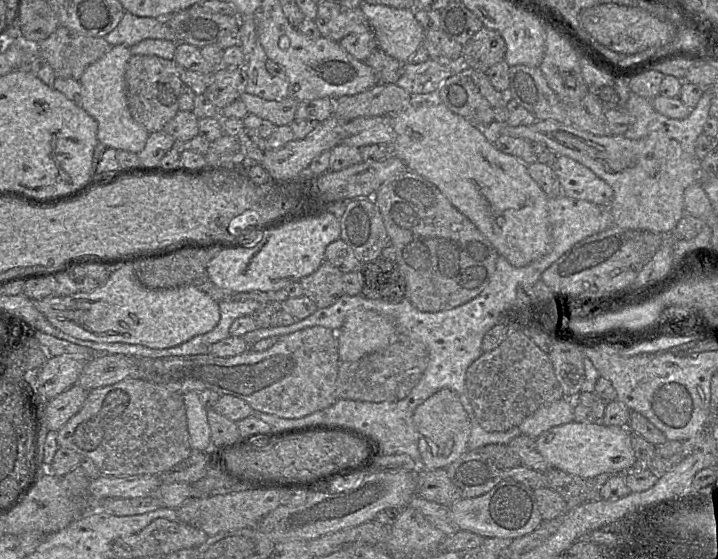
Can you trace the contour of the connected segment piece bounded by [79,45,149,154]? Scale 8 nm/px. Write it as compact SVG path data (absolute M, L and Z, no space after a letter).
M115 45L86 68L79 82L82 86L80 106L98 123L98 142L115 150L140 153L149 136L148 131L132 117L126 96L125 70L132 56L130 47Z

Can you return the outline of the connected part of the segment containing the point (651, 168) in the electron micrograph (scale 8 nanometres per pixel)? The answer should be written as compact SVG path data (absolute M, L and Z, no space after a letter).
M495 120L489 125L476 126L491 143L501 136L523 138L531 143L543 143L558 155L568 156L588 167L613 189L609 205L613 224L625 229L670 234L685 214L685 190L699 181L700 160L685 152L679 141L663 133L653 132L638 140L626 139L623 135L597 136L555 120L521 126Z

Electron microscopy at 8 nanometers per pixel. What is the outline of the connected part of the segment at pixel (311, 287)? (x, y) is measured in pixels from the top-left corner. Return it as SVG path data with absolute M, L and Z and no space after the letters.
M326 261L299 282L304 296L319 309L331 306L344 295L343 273Z

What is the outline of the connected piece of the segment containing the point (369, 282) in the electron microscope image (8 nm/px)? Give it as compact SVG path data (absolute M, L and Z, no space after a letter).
M379 257L363 263L359 272L363 277L361 295L365 298L389 304L406 298L406 282L395 261Z

